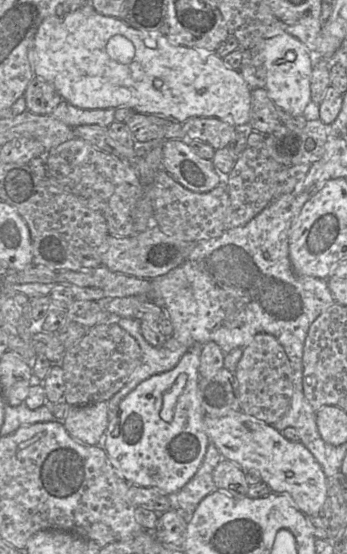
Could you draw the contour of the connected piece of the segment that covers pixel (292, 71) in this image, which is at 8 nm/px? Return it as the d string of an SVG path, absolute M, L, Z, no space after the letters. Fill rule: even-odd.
M283 30L267 31L261 51L251 52L251 64L265 68L265 89L278 109L292 115L302 115L311 101L311 74L315 55L294 36Z

